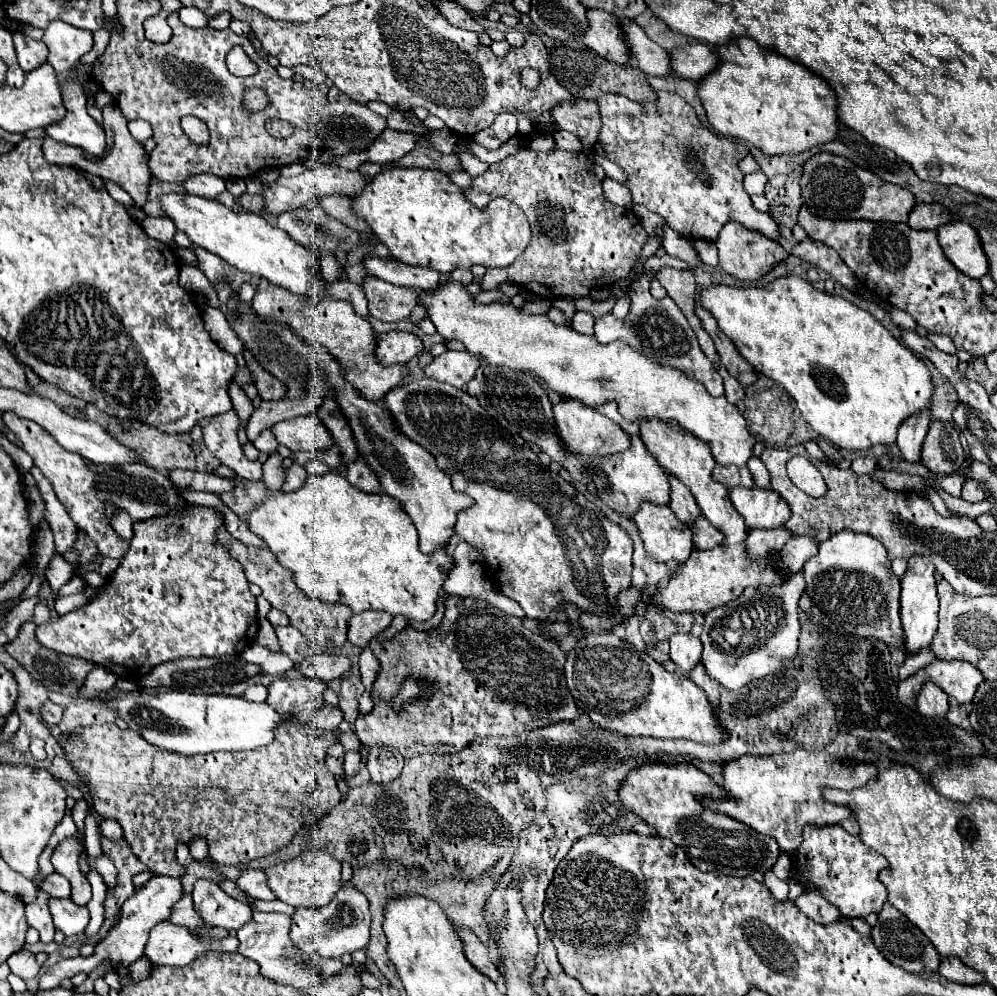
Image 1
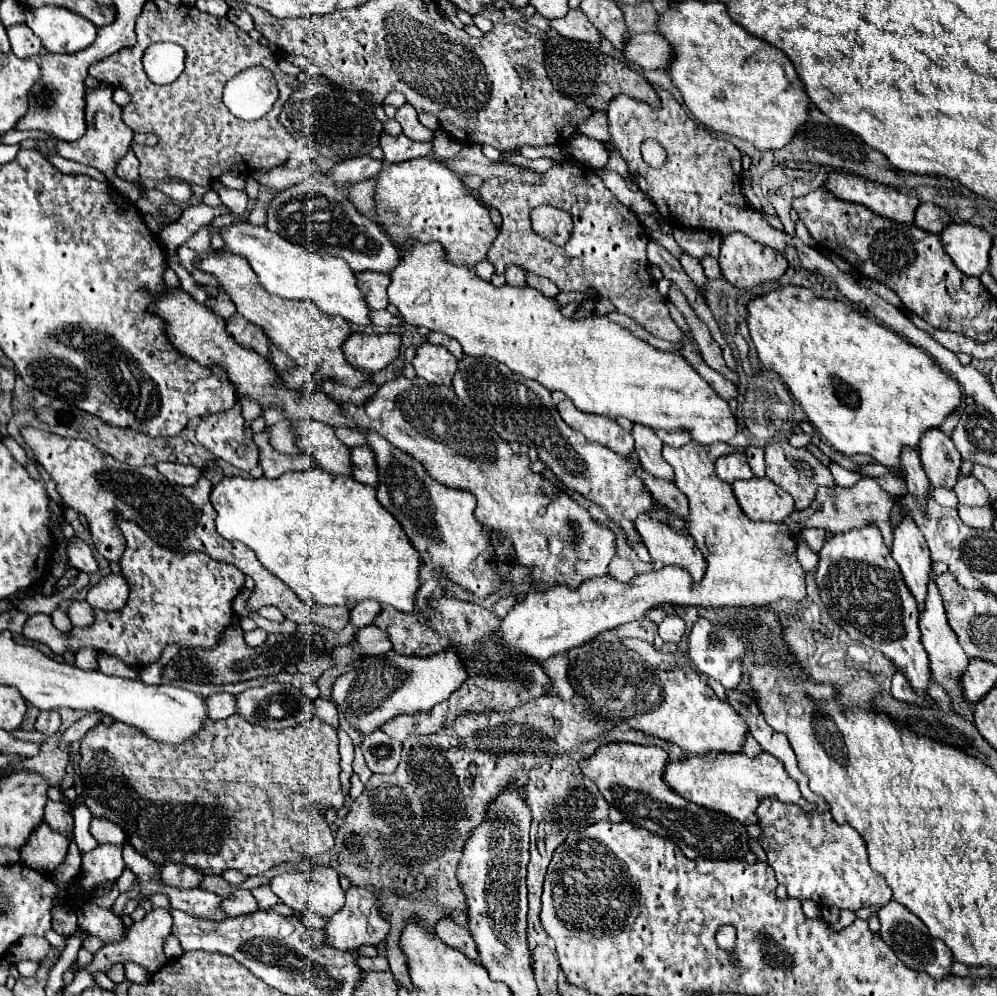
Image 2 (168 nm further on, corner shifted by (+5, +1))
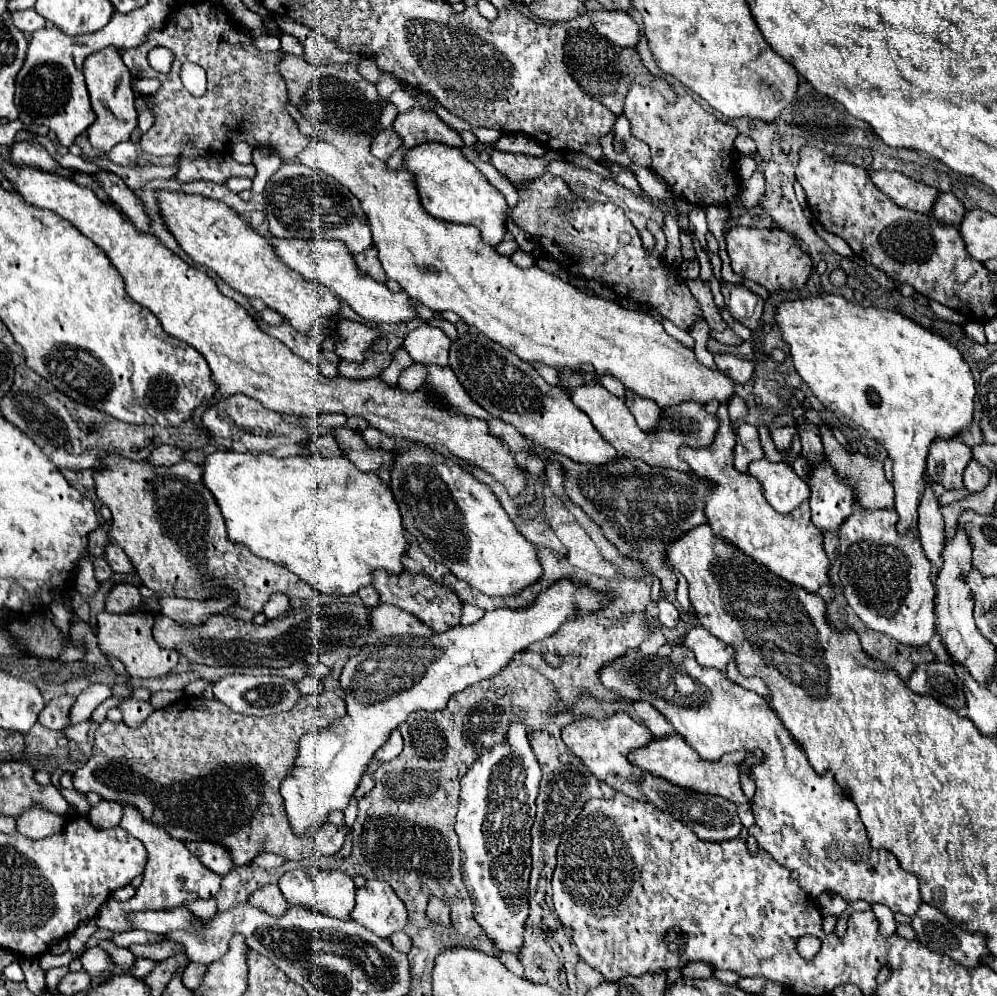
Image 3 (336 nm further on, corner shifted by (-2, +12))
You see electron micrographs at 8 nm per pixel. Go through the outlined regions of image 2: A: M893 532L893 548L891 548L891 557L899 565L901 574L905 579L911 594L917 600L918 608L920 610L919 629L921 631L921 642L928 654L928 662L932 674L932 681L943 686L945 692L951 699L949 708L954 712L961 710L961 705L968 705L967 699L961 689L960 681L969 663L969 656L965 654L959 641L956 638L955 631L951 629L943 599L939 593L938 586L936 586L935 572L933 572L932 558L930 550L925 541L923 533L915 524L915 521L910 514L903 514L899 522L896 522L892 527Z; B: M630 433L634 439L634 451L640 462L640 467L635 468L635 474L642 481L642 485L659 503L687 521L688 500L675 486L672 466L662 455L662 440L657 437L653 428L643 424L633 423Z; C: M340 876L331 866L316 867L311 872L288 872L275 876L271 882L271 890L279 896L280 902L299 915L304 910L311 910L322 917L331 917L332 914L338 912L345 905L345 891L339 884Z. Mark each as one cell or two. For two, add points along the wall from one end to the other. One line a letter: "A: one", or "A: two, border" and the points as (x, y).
A: two, border (932, 561), (927, 575), (926, 595), (923, 599), (921, 611)
B: two, border (640, 467), (642, 466), (656, 477), (663, 477), (673, 481)
C: one

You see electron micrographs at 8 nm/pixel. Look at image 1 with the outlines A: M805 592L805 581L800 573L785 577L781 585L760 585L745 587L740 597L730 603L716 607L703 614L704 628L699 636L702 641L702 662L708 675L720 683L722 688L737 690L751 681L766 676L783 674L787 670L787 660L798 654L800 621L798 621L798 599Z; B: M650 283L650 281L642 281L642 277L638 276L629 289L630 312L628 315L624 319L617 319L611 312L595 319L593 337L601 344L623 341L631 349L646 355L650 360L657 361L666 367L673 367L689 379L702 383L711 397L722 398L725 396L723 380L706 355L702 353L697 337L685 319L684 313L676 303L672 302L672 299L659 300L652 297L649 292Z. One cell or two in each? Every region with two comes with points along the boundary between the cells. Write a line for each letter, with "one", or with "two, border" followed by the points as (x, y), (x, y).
A: one
B: one

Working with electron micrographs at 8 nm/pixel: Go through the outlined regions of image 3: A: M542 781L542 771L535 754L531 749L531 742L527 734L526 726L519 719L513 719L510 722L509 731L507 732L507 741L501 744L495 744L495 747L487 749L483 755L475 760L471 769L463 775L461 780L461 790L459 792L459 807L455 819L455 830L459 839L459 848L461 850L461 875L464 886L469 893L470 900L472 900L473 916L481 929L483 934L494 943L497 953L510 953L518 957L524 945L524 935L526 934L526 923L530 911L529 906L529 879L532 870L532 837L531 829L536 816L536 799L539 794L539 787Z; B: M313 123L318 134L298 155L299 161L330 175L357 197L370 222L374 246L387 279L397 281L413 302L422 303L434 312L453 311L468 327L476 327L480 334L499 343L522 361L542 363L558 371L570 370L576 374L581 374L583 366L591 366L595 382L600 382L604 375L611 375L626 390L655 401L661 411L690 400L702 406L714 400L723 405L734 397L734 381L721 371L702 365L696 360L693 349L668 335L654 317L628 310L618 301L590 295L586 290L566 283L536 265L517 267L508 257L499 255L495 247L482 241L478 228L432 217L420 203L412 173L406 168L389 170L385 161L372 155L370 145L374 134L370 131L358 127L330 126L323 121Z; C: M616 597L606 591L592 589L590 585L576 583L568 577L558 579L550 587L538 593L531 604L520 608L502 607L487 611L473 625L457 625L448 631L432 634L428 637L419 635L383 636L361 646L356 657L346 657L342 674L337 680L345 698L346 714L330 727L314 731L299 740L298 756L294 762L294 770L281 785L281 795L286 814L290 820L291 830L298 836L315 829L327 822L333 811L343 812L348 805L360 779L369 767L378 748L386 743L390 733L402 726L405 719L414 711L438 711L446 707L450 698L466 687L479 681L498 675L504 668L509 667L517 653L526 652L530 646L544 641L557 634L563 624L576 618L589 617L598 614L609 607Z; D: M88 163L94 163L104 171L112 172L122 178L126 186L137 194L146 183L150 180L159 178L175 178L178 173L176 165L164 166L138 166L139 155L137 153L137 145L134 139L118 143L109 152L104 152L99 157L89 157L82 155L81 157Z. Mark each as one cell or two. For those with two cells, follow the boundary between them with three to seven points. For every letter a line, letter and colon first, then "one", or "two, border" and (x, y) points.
A: one
B: one
C: one
D: two, border (93, 162), (100, 158), (106, 158), (124, 166), (138, 167)

